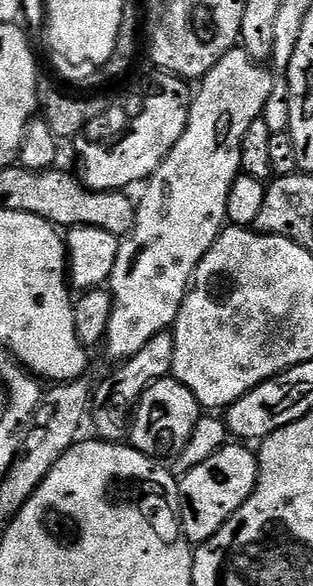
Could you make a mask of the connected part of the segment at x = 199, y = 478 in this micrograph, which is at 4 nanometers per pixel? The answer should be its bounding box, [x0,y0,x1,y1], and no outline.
[179,442,260,546]

